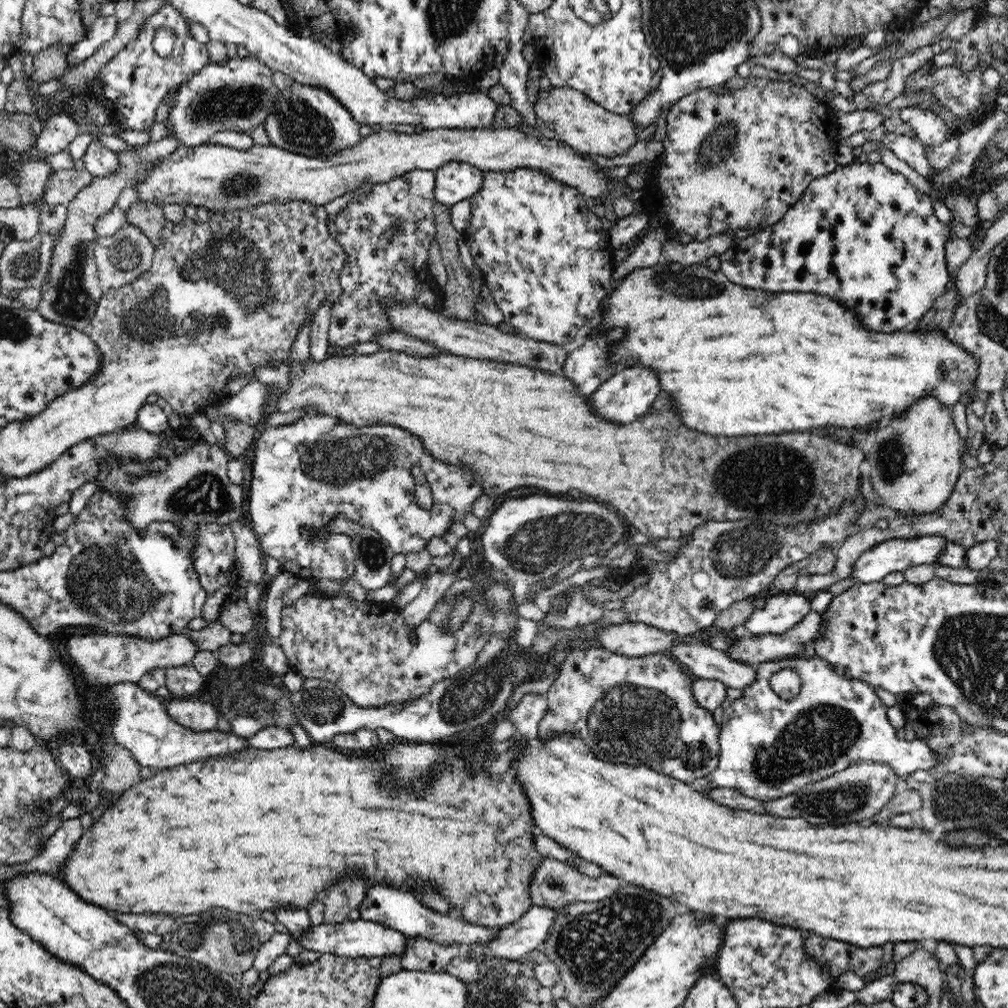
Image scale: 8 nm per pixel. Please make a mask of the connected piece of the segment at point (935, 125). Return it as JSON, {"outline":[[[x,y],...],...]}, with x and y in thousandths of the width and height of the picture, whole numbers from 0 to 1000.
{"outline":[[[909,106],[906,110],[892,110],[892,116],[918,146],[931,145],[944,134],[937,119],[924,109]]]}

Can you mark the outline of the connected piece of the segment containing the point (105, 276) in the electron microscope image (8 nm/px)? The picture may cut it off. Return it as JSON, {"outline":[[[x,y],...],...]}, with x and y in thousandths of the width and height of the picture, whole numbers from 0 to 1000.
{"outline":[[[125,222],[118,230],[107,235],[98,235],[93,246],[98,280],[102,287],[119,286],[137,277],[151,264],[154,246],[139,226]]]}

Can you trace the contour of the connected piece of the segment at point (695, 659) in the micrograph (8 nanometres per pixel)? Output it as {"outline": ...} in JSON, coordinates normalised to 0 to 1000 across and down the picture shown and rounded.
{"outline":[[[677,637],[669,641],[664,649],[688,667],[690,674],[713,675],[721,683],[738,685],[748,677],[751,670],[749,661],[726,655],[721,648],[698,642],[696,638]]]}

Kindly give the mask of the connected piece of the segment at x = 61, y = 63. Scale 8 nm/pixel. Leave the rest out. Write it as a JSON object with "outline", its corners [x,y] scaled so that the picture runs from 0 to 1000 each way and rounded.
{"outline":[[[56,44],[56,46],[50,46],[48,50],[37,52],[33,55],[33,67],[34,71],[29,76],[30,82],[33,85],[39,84],[42,81],[48,81],[52,78],[58,78],[67,67],[66,60],[66,46],[61,46],[61,44]]]}

